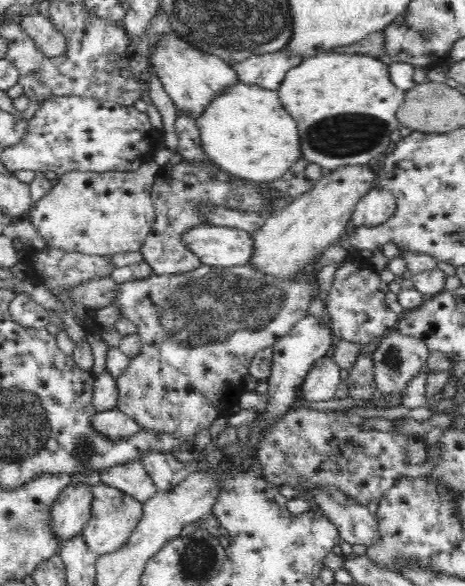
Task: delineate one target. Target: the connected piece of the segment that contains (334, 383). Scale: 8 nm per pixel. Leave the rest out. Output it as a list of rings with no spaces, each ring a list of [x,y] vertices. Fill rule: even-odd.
[[[322,357],[316,361],[305,383],[301,385],[301,400],[320,402],[334,399],[340,382],[340,368],[337,362],[333,357]]]

